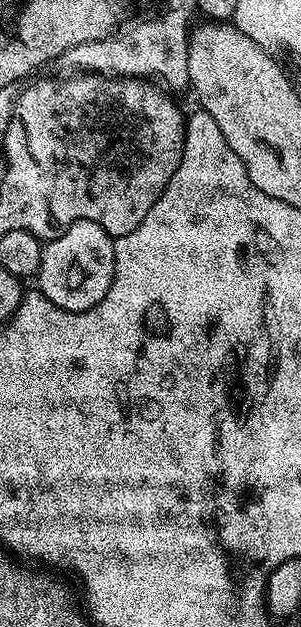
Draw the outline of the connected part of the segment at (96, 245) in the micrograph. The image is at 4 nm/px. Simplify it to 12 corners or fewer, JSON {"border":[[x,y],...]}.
{"border":[[77,221],[43,243],[38,294],[88,311],[109,293],[115,239]]}

